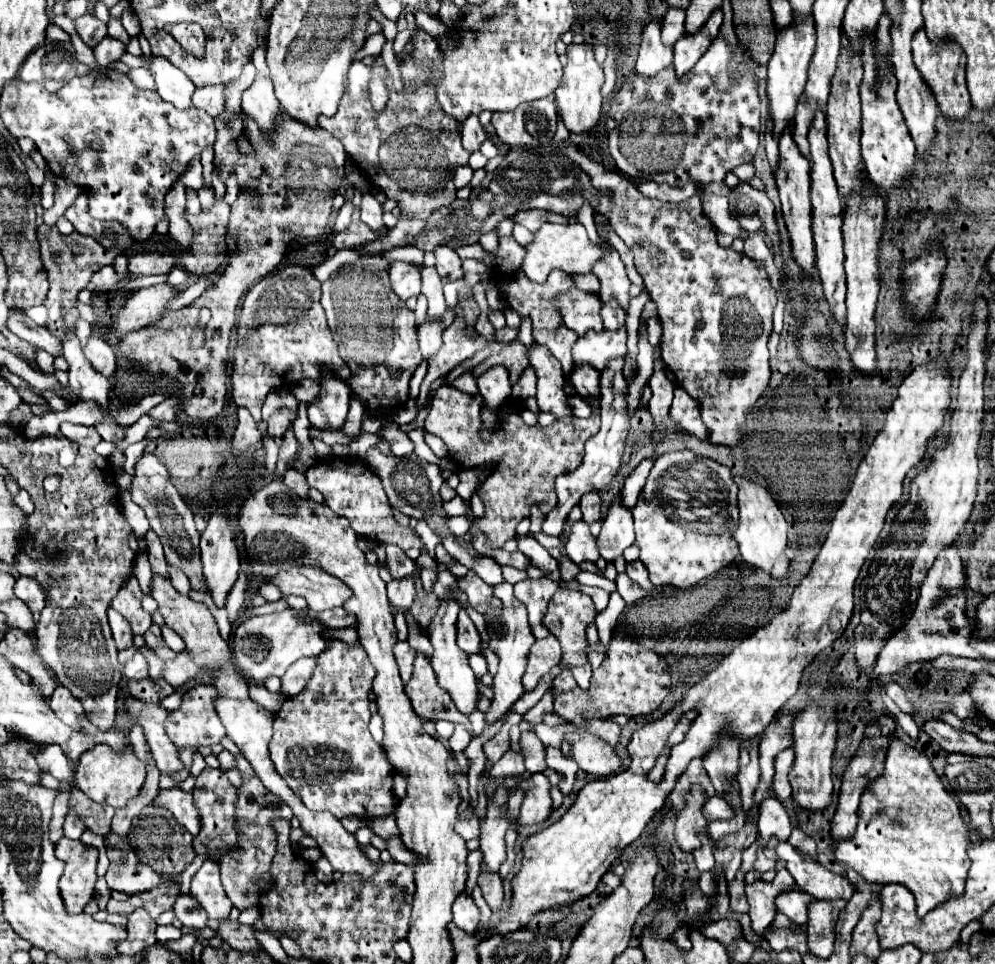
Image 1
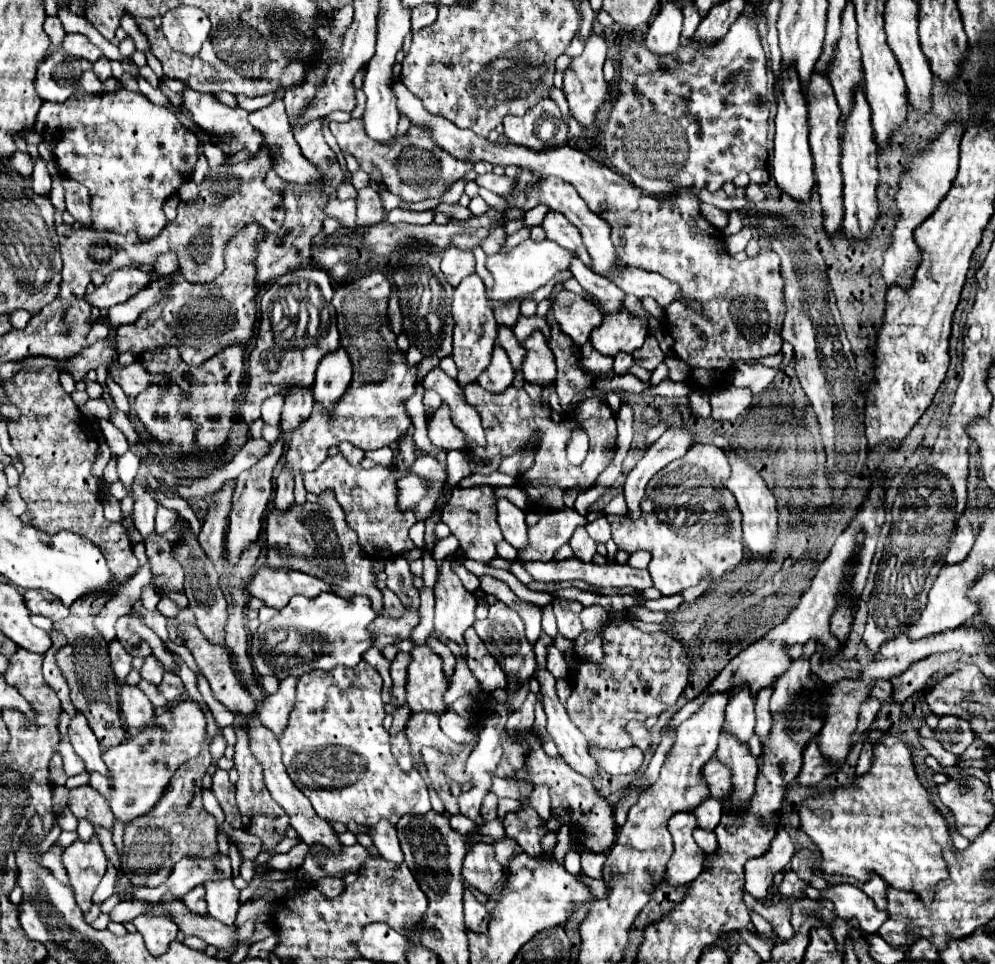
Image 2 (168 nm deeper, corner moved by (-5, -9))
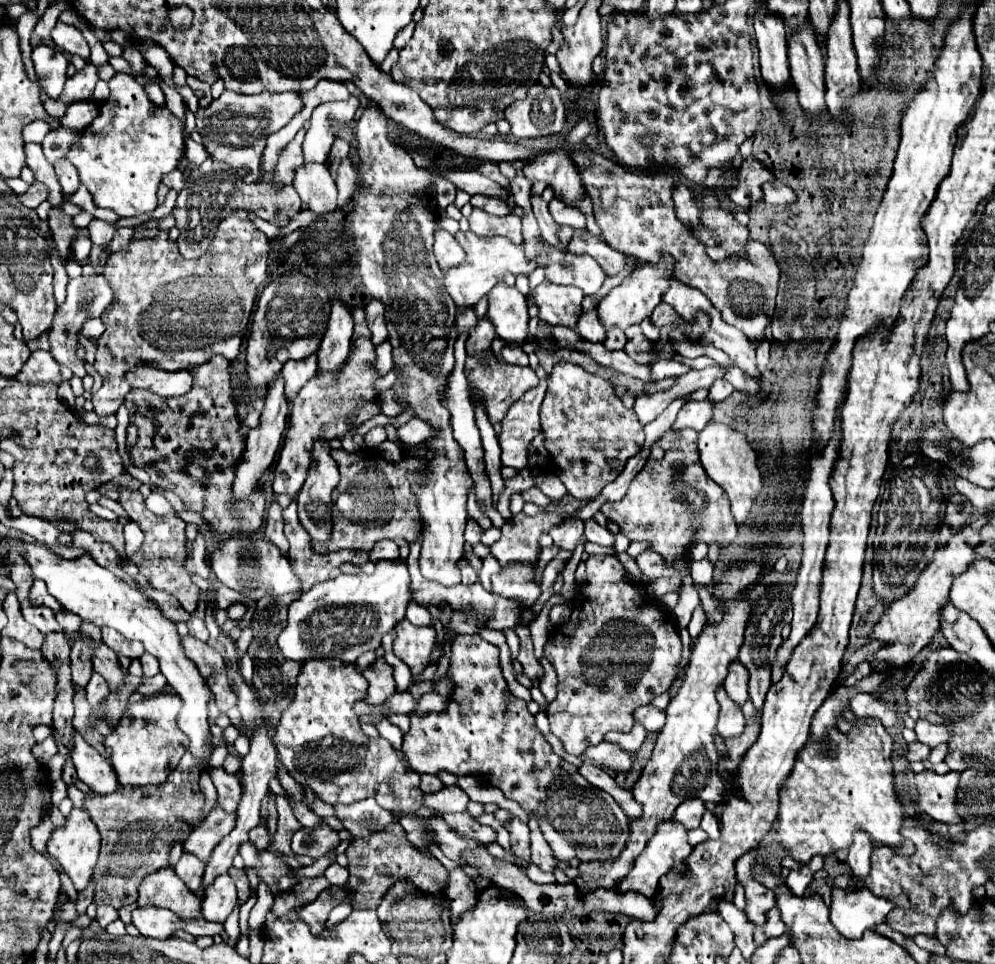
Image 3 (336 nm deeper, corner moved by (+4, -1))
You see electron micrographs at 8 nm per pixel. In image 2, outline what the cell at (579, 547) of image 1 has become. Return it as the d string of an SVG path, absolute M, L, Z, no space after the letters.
M580 526L574 536L570 538L570 546L574 550L574 556L582 562L592 562L594 560L594 554L596 554L596 542L588 536L586 528Z

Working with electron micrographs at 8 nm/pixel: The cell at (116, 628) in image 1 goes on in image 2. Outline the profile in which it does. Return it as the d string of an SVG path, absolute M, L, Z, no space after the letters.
M118 640L110 642L110 658L112 658L112 668L116 672L116 676L120 680L126 678L126 674L132 670L132 654L128 654L128 650L124 650L124 646L120 646Z

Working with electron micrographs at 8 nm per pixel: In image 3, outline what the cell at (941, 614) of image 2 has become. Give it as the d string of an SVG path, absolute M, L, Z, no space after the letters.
M965 542L957 546L939 548L933 560L919 574L911 592L887 606L885 614L869 632L869 640L881 640L885 644L885 648L881 648L877 654L867 658L867 662L875 672L887 672L891 668L907 666L931 642L933 634L939 630L939 610L943 604L949 602L951 582L957 574L961 574L967 568L967 564L973 558L973 552L975 552L975 546Z

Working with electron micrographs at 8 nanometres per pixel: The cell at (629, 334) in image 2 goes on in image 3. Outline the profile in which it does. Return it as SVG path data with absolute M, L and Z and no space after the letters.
M663 254L663 258L659 262L645 262L641 264L641 268L637 268L635 272L631 272L617 288L613 288L601 302L599 302L599 320L603 322L605 328L611 326L619 326L621 330L629 328L631 324L639 324L643 318L651 316L651 312L659 306L667 286L671 286L673 276L673 266L675 266L675 258L671 258L671 254Z

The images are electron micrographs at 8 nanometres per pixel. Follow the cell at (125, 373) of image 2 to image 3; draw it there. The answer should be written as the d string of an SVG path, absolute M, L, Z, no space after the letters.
M139 366L137 372L129 376L133 388L145 388L159 396L183 396L193 386L191 372L165 372L151 366Z

